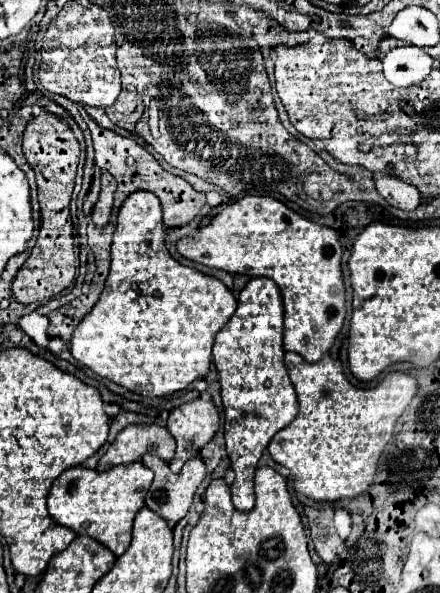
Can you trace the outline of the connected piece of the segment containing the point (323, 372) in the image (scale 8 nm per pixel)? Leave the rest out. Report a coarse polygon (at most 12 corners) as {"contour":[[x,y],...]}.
{"contour":[[286,352],[300,412],[270,442],[294,490],[360,496],[416,380],[352,386]]}

